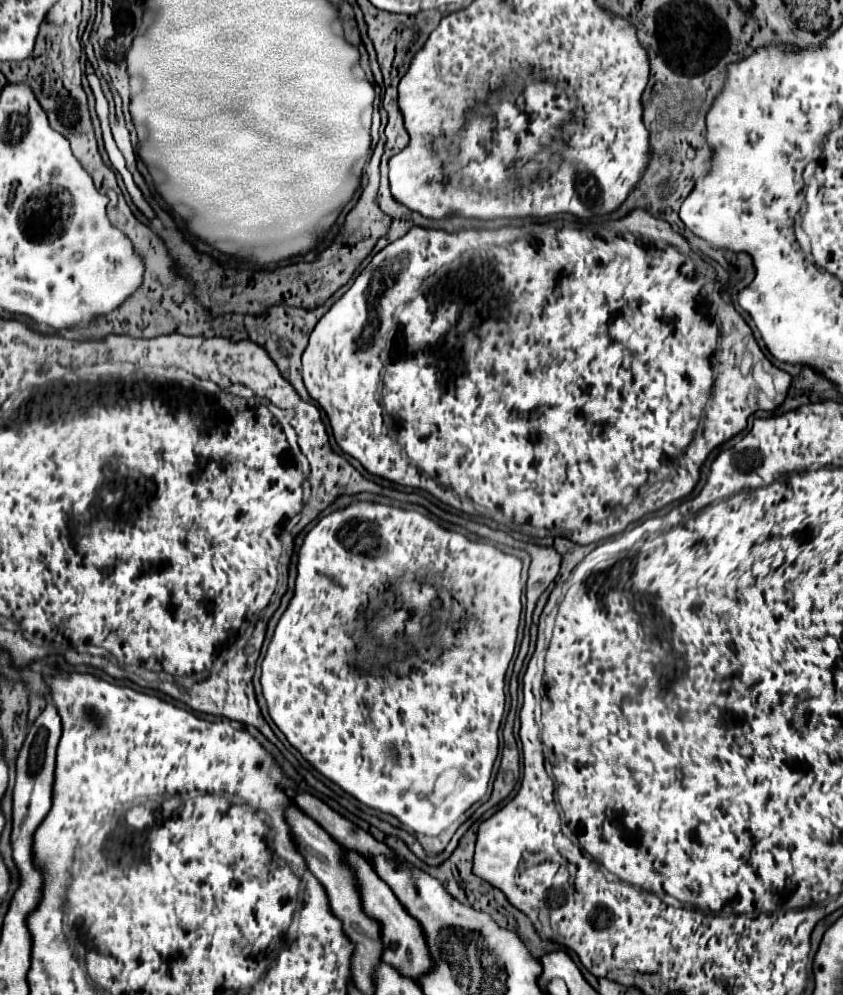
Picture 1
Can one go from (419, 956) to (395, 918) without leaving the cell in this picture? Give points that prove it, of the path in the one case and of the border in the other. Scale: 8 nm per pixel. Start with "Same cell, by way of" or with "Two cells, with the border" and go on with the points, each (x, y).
Same cell, by way of (408, 937)

